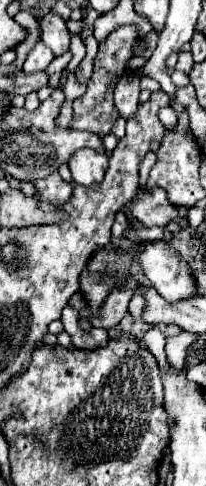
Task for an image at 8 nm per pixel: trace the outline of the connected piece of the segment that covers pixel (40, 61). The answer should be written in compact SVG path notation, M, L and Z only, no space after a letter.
M38 42L32 52L28 54L26 62L24 62L24 72L26 74L32 74L32 72L40 72L40 70L46 70L48 64L52 62L54 54L50 54L50 48L44 46L42 42Z

